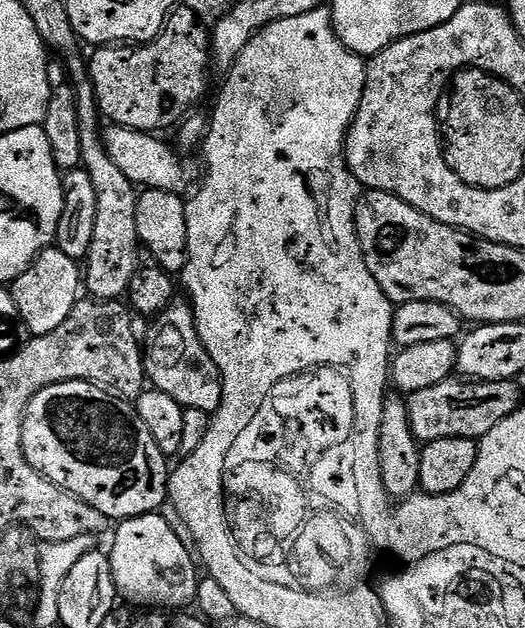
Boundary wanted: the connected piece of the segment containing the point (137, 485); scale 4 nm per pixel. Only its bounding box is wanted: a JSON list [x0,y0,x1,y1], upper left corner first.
[23,380,171,520]

